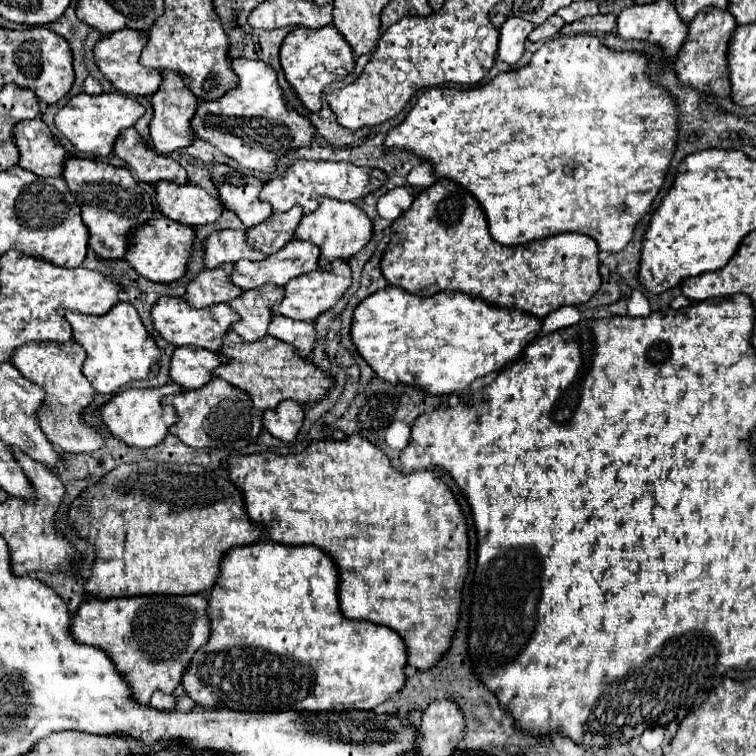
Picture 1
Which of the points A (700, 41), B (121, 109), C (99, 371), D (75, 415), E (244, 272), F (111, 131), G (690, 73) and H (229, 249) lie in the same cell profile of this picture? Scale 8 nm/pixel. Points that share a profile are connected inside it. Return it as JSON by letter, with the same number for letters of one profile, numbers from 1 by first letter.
{"A":1,"B":2,"C":3,"D":4,"E":5,"F":2,"G":1,"H":6}

